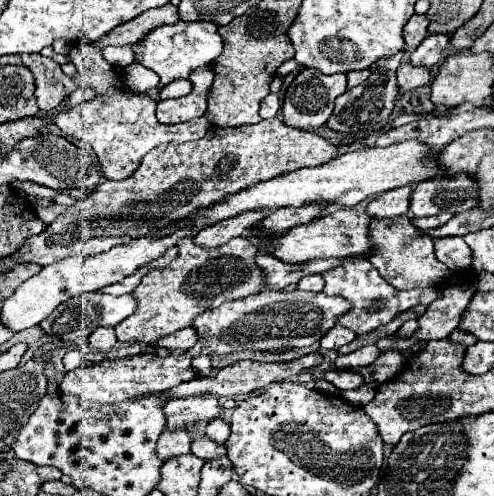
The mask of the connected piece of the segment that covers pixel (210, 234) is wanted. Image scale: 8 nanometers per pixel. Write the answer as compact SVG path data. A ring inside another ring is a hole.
M247 210L243 214L237 214L233 218L225 218L225 220L219 220L215 224L207 226L199 234L195 234L193 238L199 242L199 246L207 246L207 248L223 246L231 238L241 236L247 228L259 224L263 216L265 216L263 210Z

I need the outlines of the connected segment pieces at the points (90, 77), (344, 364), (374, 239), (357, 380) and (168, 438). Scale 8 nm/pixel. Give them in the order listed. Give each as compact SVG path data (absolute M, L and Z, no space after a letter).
M79 44L69 52L69 58L77 66L79 74L87 74L87 88L93 88L97 96L89 102L83 102L75 106L69 114L57 114L53 116L53 122L57 128L73 138L85 140L93 146L103 176L107 180L123 180L133 176L133 172L139 168L141 158L155 148L157 144L165 142L187 142L187 140L199 140L207 134L211 128L211 122L201 116L193 122L183 124L161 124L155 118L155 100L149 94L135 94L127 92L121 86L121 68L111 66L103 56L101 50L93 44Z
M375 344L367 345L351 354L338 356L334 361L337 369L349 369L347 367L363 367L368 366L371 362L375 362L380 355L380 350Z
M407 216L371 218L369 242L371 264L379 270L381 278L387 280L397 290L435 286L449 274L449 270L435 258L431 238L427 238L427 234L421 234L421 230L415 228Z
M333 370L333 372L325 372L325 380L331 382L335 388L339 390L347 390L347 388L359 388L363 384L363 376L357 372L349 372L349 370Z
M163 430L157 442L157 454L161 460L171 458L173 454L187 454L191 438L187 430Z

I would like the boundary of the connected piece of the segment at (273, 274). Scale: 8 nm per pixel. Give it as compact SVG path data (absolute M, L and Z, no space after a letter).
M257 252L255 262L263 270L263 274L267 278L267 286L271 286L271 290L283 290L289 284L297 284L307 274L321 274L329 268L339 266L343 262L343 258L339 258L339 260L327 258L327 260L315 260L315 262L303 262L303 264L285 264L263 252Z

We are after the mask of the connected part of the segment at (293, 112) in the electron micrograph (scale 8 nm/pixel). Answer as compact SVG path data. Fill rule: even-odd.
M303 68L295 76L295 80L291 82L291 86L285 92L285 100L283 100L283 122L287 126L299 128L299 130L319 128L331 116L335 98L341 96L343 92L347 92L347 76L345 74L327 76L323 72L317 72L315 68Z

